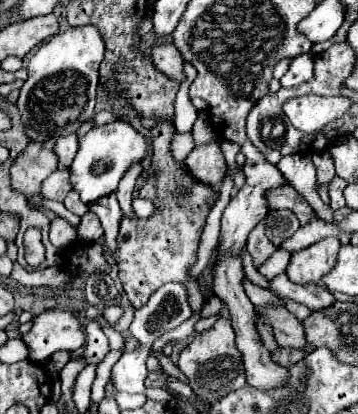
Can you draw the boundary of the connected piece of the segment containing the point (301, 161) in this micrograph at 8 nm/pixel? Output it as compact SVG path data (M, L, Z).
M311 154L285 156L281 158L281 162L277 162L277 168L285 176L285 180L309 202L309 206L321 220L333 222L333 210L329 210L317 194L317 176Z

